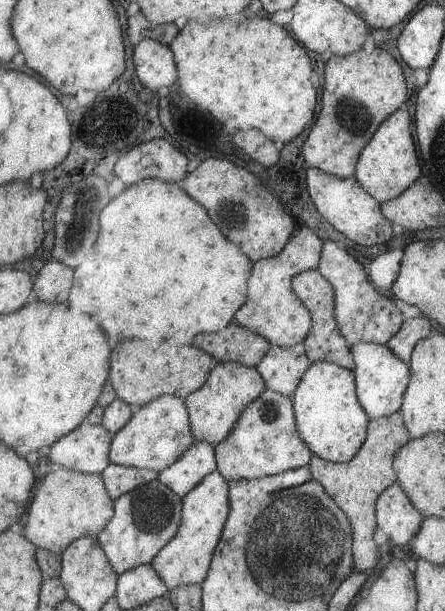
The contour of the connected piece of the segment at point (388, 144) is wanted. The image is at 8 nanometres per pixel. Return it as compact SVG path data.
M403 106L382 120L370 141L360 150L353 176L360 187L380 204L394 199L420 176L422 167L416 150L417 145L410 129L410 117Z

